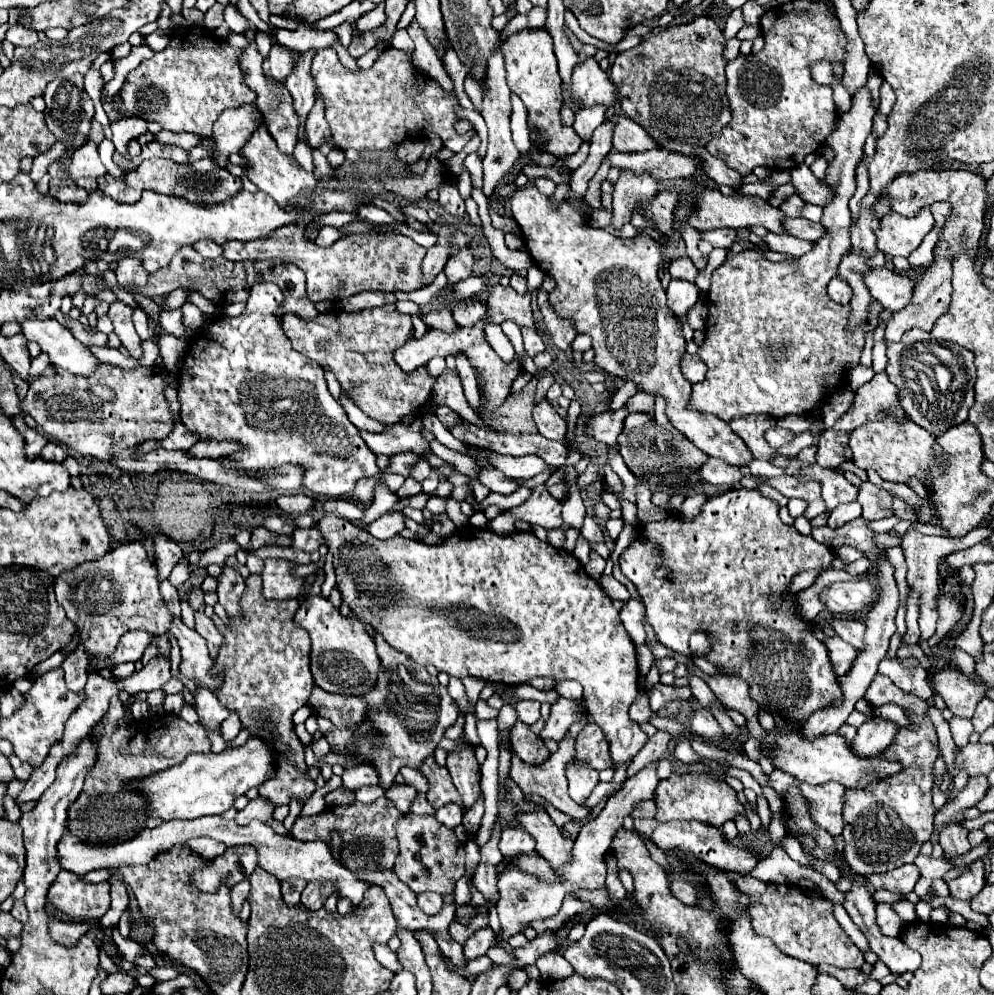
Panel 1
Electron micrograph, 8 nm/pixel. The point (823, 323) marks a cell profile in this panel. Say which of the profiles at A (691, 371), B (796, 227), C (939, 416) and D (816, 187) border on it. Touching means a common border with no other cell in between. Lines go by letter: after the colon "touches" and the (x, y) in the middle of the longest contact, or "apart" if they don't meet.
A: touches (706, 371)
B: touches (825, 232)
C: apart
D: touches (833, 198)

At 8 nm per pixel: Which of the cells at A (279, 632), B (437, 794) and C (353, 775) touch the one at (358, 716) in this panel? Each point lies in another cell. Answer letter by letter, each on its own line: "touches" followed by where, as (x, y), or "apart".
A: touches (310, 694)
B: apart
C: apart

